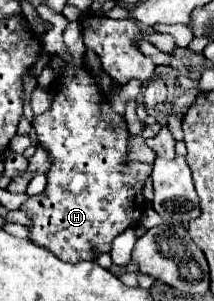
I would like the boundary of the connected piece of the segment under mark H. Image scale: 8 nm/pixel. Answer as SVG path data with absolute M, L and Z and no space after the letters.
M68 23L64 31L64 43L72 51L74 61L66 63L66 69L60 77L56 77L54 87L54 103L52 107L34 119L34 129L38 135L40 147L44 147L50 155L50 171L46 171L48 185L44 193L30 197L30 201L22 203L22 211L30 217L30 241L50 249L58 259L68 263L78 261L96 261L102 253L110 253L112 241L124 233L126 229L138 227L140 217L144 213L144 197L142 189L152 171L152 165L130 161L126 143L128 143L128 127L122 115L118 115L106 95L94 85L94 79L84 63L84 41L80 23Z

